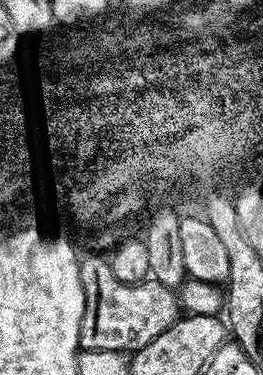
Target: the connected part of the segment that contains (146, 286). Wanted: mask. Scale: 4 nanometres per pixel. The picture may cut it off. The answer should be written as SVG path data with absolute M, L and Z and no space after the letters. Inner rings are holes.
M103 255L84 256L80 261L80 281L84 291L84 313L80 323L80 346L87 350L110 350L135 354L146 347L158 334L181 319L182 309L177 293L162 286L157 280L147 279L142 284L127 284L114 278L114 270Z

